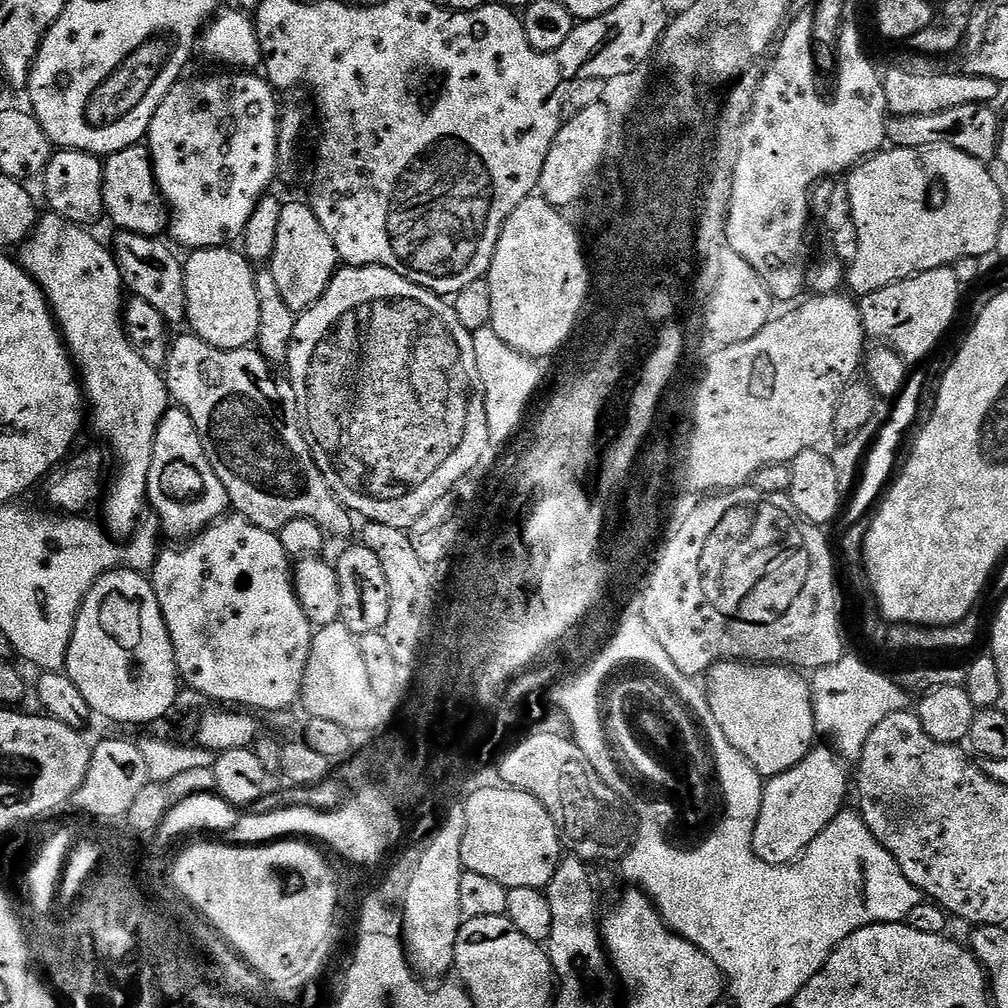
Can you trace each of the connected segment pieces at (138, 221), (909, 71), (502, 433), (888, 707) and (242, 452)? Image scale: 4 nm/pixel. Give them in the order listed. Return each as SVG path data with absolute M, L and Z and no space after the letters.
M137 146L118 150L103 161L104 210L122 232L163 237L170 228L170 209L156 183L156 171L152 167L152 153L147 147Z
M884 68L882 72L886 102L892 116L921 116L954 110L954 106L967 104L991 105L1002 92L1002 85L990 78L970 76L963 71L923 72L920 68Z
M491 325L480 327L473 333L473 340L478 372L486 394L488 447L495 450L502 447L519 428L524 412L540 384L540 368L533 357L526 357L503 342Z
M845 654L838 662L830 662L830 666L815 669L809 688L817 733L821 737L829 736L835 751L848 762L859 761L866 738L870 738L874 726L878 726L882 718L905 711L910 703L908 693L895 679L891 680L886 673L871 668L852 654Z
M195 334L187 335L188 336L180 336L177 340L175 337L175 339L171 341L168 349L168 362L166 365L168 395L179 407L185 408L190 414L198 430L198 434L202 438L204 448L208 452L210 462L222 482L222 486L226 486L229 505L231 505L239 515L245 516L254 526L258 526L267 532L279 534L282 530L282 526L286 526L286 522L309 520L310 522L314 522L319 528L324 529L329 537L350 535L352 532L352 520L354 521L353 513L344 507L343 502L336 496L336 491L328 485L326 478L322 474L322 470L318 466L318 462L314 458L312 448L308 444L306 429L302 423L300 404L296 401L291 380L285 378L281 373L280 377L279 374L276 373L279 371L277 371L273 365L269 364L267 358L255 347L249 346L239 348L238 350L222 350L221 348L210 346L205 340L200 339L200 337Z

